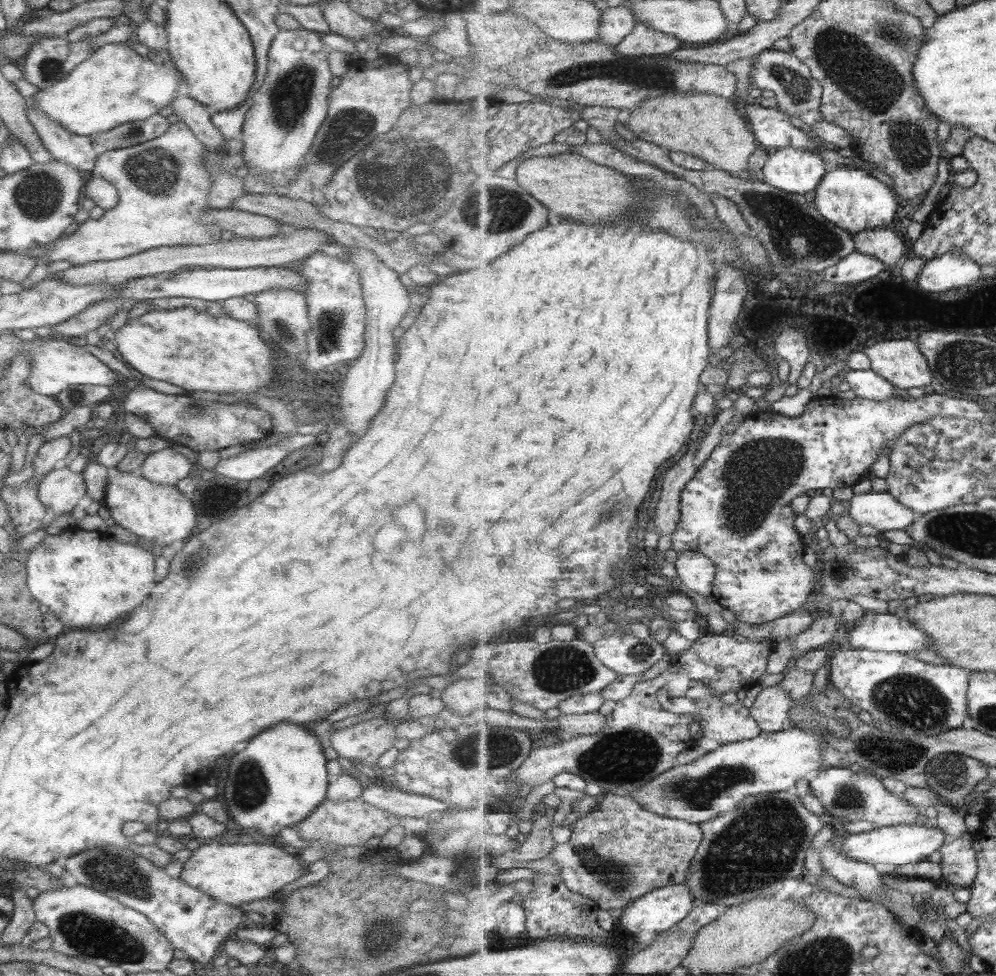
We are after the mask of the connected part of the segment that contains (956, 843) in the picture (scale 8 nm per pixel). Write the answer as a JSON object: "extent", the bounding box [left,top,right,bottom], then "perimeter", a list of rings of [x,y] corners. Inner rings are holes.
{"extent":[941,832,978,887],"perimeter":[[[965,832],[961,837],[947,841],[941,850],[942,878],[949,887],[970,887],[975,882],[978,860],[973,842],[974,834]]]}

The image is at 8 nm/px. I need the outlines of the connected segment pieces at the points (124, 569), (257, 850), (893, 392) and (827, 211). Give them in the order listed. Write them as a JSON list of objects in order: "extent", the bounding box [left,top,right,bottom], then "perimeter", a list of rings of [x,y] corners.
[{"extent":[24,526,155,630],"perimeter":[[[73,526],[55,535],[45,535],[35,548],[28,551],[24,562],[24,583],[27,593],[38,604],[47,606],[48,614],[60,620],[64,630],[105,626],[125,614],[133,612],[145,598],[147,586],[155,582],[151,550],[131,543],[114,541],[105,531],[87,531]]]},{"extent":[178,839,305,907],"perimeter":[[[214,839],[200,841],[199,847],[191,852],[189,860],[183,862],[178,879],[191,888],[196,888],[199,892],[206,894],[215,902],[239,907],[240,904],[272,896],[274,892],[277,892],[286,884],[297,880],[304,873],[304,869],[305,865],[299,860],[298,856],[290,856],[282,848],[277,848],[272,844],[255,844],[252,842],[220,844],[217,839]]]},{"extent":[843,370,905,402],"perimeter":[[[851,370],[843,374],[843,377],[856,396],[867,400],[883,402],[905,394],[904,391],[873,370]]]},{"extent":[813,165,900,235],"perimeter":[[[839,165],[823,177],[813,203],[827,220],[853,235],[892,225],[900,205],[897,204],[897,194],[891,186],[883,184],[866,170],[849,165]]]}]

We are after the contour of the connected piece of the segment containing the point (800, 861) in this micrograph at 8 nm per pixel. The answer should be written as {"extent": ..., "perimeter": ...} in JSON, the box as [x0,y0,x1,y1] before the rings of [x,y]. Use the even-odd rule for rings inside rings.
{"extent":[684,791,829,906],"perimeter":[[[794,791],[763,792],[757,796],[749,796],[737,806],[737,810],[725,812],[715,820],[700,824],[704,830],[704,840],[697,856],[692,860],[684,883],[690,888],[697,902],[712,902],[723,906],[735,906],[759,898],[759,896],[742,895],[747,892],[757,892],[757,894],[777,892],[771,890],[773,884],[783,882],[785,878],[797,878],[805,870],[805,857],[813,844],[813,838],[827,824],[829,824],[827,817],[815,816],[809,808],[803,806],[803,802]]]}

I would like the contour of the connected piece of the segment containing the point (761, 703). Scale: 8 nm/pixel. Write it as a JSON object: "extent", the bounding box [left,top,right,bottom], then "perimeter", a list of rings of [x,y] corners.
{"extent":[749,683,795,732],"perimeter":[[[778,683],[763,688],[749,709],[763,731],[779,732],[792,727],[789,708],[795,701],[789,696],[786,688]]]}

